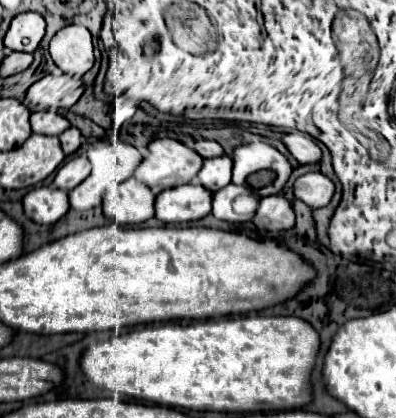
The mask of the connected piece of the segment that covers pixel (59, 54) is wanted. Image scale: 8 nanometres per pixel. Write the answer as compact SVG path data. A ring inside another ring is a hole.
M67 25L55 33L49 45L55 65L73 77L83 77L93 67L93 43L87 27Z

